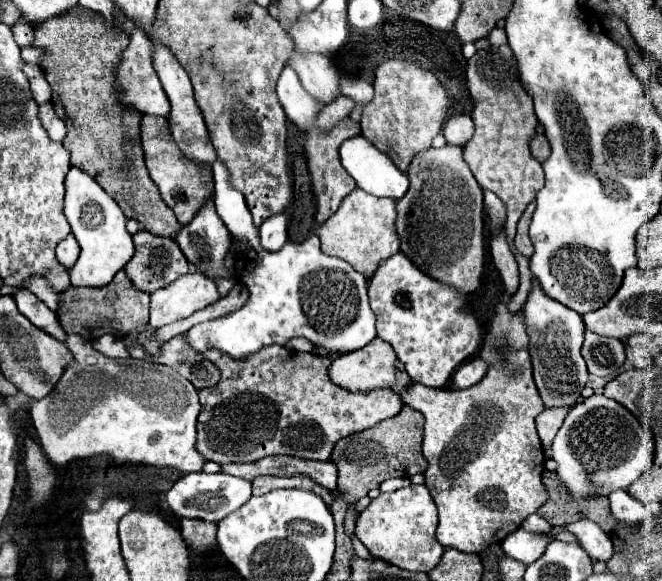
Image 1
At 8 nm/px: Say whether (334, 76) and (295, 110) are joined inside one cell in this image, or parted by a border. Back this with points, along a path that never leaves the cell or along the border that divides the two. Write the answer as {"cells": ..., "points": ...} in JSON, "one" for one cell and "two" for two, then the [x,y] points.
{"cells":"two","points":[[287,64],[296,70],[303,88],[306,89],[309,96],[323,106]]}

